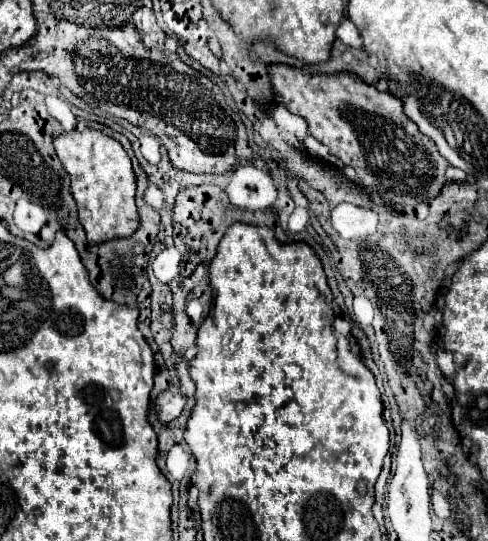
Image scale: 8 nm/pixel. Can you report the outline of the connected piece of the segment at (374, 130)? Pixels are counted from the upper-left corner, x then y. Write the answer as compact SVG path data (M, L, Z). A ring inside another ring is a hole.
M270 64L268 76L272 90L280 96L282 104L292 114L298 114L308 122L308 134L328 146L330 154L336 156L344 166L352 166L362 178L362 184L380 192L384 200L400 204L404 208L408 204L416 206L420 200L430 200L438 196L440 188L448 182L444 174L448 162L438 154L436 144L428 136L420 134L418 126L410 118L406 118L406 114L402 112L402 100L398 100L396 96L388 92L378 92L372 84L366 84L362 78L356 78L350 72L306 74L300 68L288 64Z

